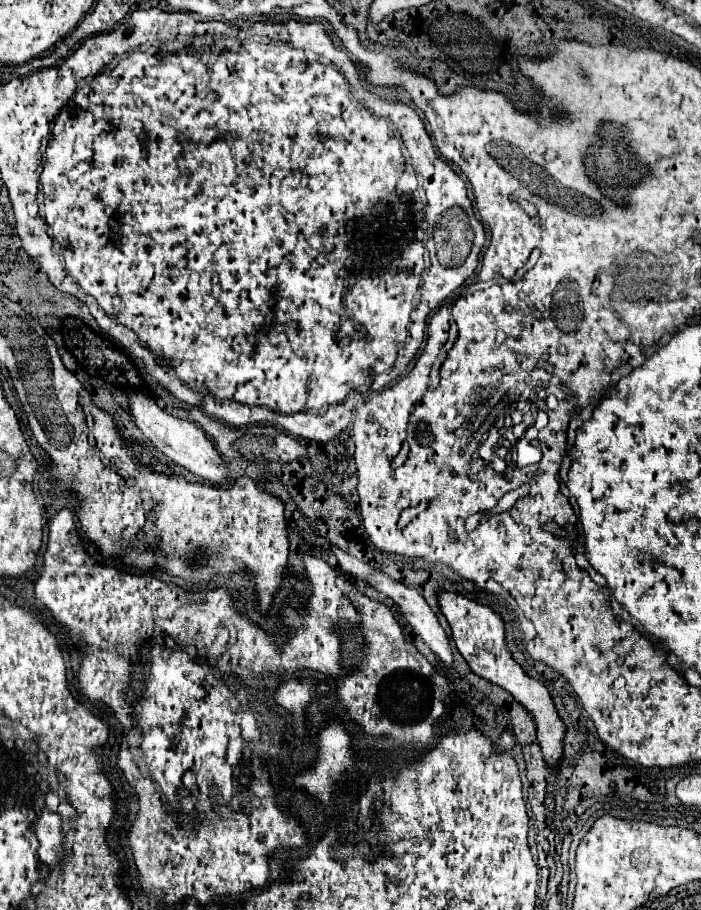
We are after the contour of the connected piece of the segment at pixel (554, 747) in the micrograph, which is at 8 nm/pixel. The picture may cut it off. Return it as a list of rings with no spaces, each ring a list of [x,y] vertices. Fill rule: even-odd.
[[[439,592],[439,604],[441,604],[441,612],[445,614],[445,618],[451,624],[453,640],[457,644],[457,650],[467,660],[471,670],[477,676],[481,676],[481,678],[485,678],[493,684],[499,684],[501,688],[511,692],[535,716],[537,742],[547,765],[550,768],[555,768],[563,755],[565,726],[557,716],[555,706],[551,704],[551,696],[549,696],[545,684],[525,676],[521,666],[511,658],[511,652],[505,644],[505,630],[503,630],[501,616],[497,612],[493,612],[491,608],[487,608],[487,606],[481,606],[473,600],[467,600],[467,598],[451,594],[451,592]]]

